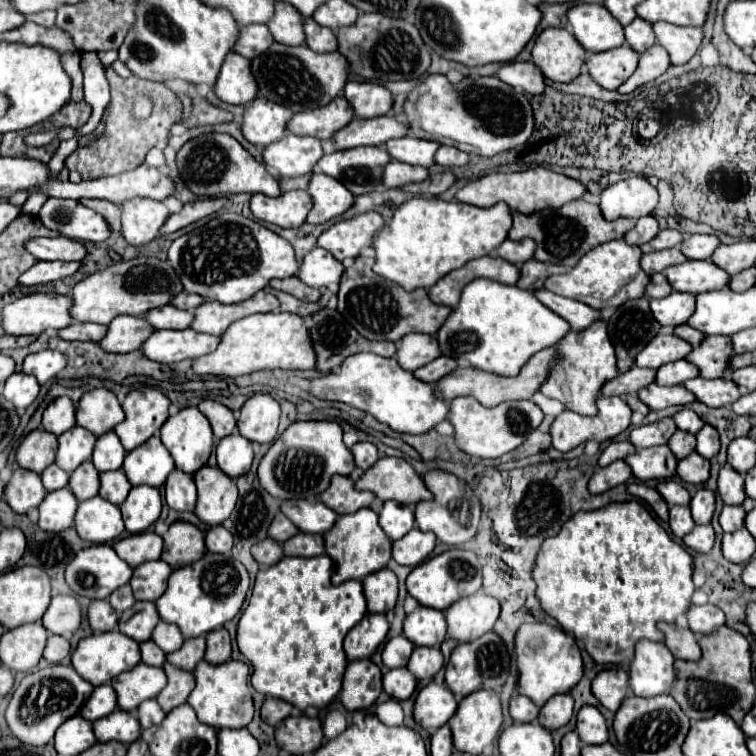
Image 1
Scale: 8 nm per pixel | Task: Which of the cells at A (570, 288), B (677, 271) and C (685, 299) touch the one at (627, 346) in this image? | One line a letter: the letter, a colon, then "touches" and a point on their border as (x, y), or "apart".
A: touches (629, 299)
B: apart
C: touches (652, 314)

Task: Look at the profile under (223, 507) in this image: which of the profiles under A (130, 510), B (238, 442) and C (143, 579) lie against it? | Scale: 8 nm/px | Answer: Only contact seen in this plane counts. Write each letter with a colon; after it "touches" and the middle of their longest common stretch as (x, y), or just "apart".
A: apart
B: touches (225, 473)
C: apart

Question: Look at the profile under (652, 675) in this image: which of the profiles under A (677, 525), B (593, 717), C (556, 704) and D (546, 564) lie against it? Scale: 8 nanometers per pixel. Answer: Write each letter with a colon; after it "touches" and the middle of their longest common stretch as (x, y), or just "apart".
A: apart
B: apart
C: apart
D: touches (637, 643)

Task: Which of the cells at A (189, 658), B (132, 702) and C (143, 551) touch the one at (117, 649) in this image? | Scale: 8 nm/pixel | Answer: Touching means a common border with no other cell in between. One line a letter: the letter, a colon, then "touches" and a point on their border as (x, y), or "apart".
A: apart
B: touches (125, 671)
C: apart

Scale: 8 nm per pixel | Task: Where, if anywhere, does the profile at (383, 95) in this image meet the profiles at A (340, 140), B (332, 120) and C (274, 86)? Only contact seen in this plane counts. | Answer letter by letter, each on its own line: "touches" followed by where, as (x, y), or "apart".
A: touches (373, 117)
B: touches (349, 105)
C: touches (344, 86)

